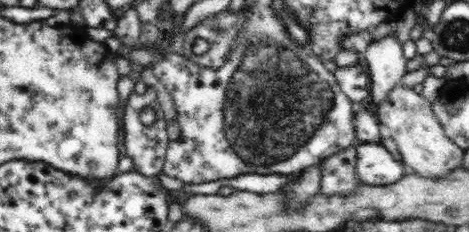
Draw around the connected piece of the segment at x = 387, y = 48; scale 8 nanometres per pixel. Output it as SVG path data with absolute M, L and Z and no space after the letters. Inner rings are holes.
M395 33L373 40L363 53L370 77L370 99L373 105L382 103L393 87L406 74L408 59Z

